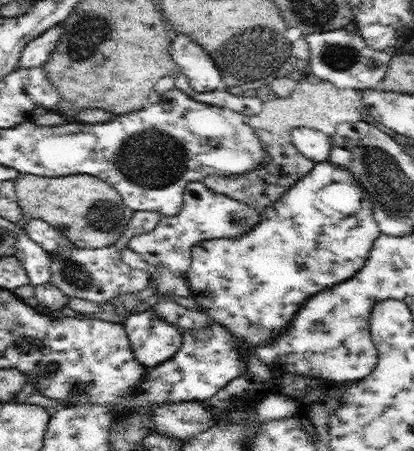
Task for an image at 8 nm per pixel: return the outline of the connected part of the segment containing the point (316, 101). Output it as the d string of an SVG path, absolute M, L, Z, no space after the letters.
M308 76L300 79L293 92L286 98L276 97L263 102L258 116L249 117L250 124L255 128L257 137L264 145L268 158L265 163L249 173L234 175L206 175L201 181L214 192L230 196L252 208L264 212L270 204L273 205L293 184L306 176L315 162L300 154L292 142L291 132L296 127L312 127L328 136L334 134L338 124L362 121L368 107L363 103L361 90L353 88L341 89L328 81L315 80Z

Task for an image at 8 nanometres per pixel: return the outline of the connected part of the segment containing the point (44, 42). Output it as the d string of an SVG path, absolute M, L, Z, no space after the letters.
M58 23L31 40L20 53L18 69L43 67L55 51L55 44L60 40L62 33L63 24Z

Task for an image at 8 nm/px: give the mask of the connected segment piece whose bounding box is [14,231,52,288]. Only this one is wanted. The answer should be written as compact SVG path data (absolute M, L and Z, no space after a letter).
M26 232L21 236L21 245L14 254L22 264L34 288L48 284L52 280L50 265L51 254L46 252L35 240L32 240Z

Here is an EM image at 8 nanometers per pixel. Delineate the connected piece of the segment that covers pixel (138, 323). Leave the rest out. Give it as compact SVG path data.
M153 309L130 314L123 325L134 356L146 370L172 360L182 346L183 334Z

